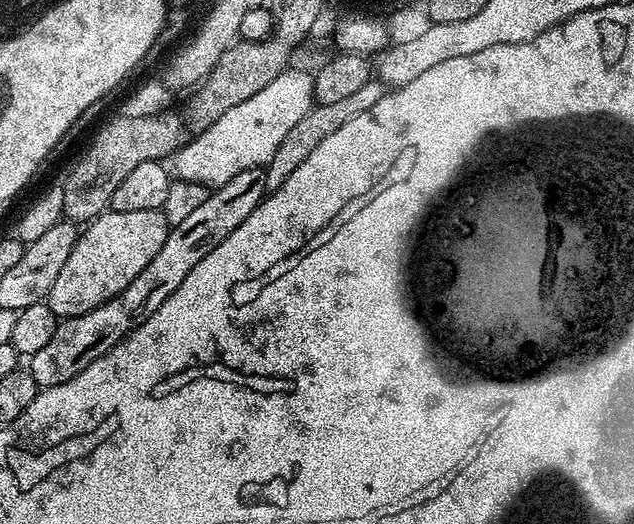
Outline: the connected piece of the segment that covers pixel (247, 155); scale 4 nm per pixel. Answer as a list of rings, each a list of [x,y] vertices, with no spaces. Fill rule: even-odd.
[[[287,68],[270,84],[258,90],[253,97],[245,102],[240,102],[231,110],[226,110],[222,117],[218,118],[205,130],[193,137],[187,144],[179,149],[170,160],[170,170],[175,179],[182,181],[194,181],[207,188],[220,187],[225,185],[236,174],[242,170],[265,167],[272,159],[275,159],[278,146],[281,145],[286,133],[299,121],[304,118],[314,106],[315,96],[313,94],[313,75],[302,70]]]

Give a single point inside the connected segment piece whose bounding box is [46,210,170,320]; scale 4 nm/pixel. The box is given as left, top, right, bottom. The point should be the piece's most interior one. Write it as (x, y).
(116, 247)

